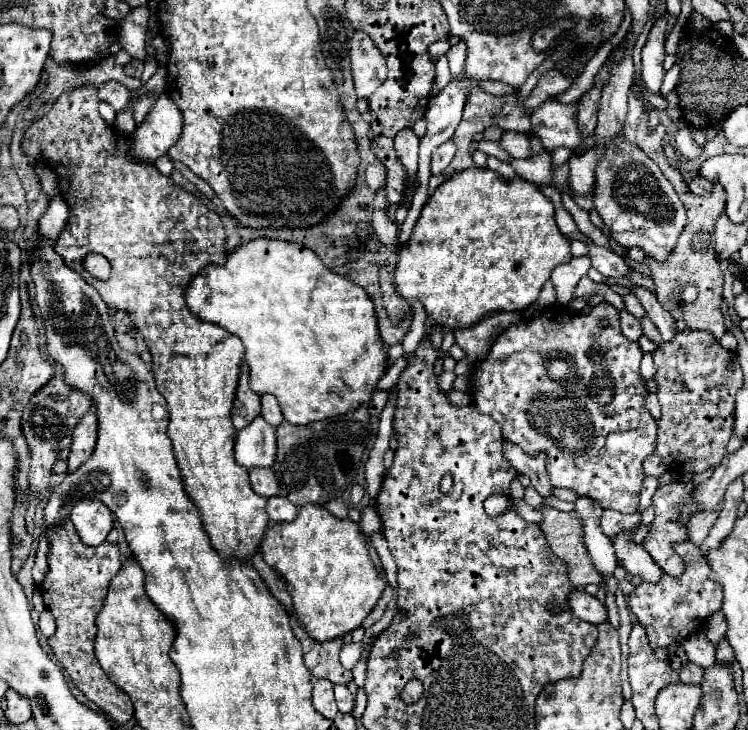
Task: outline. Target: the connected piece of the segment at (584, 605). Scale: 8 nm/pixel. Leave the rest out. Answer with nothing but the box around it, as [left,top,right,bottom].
[568,591,608,625]

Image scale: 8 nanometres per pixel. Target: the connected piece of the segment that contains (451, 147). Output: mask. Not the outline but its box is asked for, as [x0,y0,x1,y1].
[432,141,456,175]

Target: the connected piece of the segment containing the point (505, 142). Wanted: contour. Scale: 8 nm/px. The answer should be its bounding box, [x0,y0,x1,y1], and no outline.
[500,131,532,159]

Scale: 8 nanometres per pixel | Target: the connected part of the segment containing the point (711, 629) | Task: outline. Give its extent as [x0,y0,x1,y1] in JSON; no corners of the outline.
[706,611,726,645]

